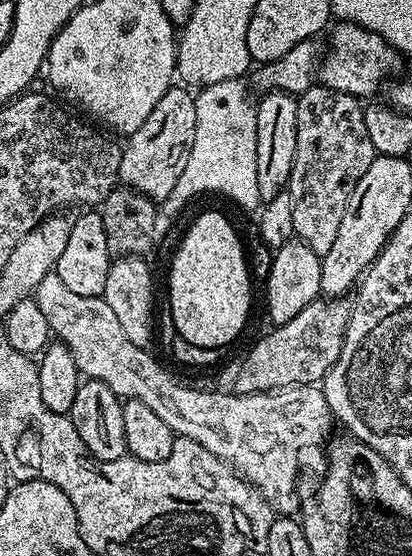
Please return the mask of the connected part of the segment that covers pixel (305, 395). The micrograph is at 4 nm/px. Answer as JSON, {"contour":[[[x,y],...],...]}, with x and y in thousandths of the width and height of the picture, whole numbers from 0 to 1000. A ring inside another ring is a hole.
{"contour":[[[129,491],[102,498],[85,520],[83,536],[92,556],[102,556],[104,567],[112,568],[119,597],[160,621],[167,646],[180,649],[187,669],[204,682],[248,685],[248,692],[265,696],[294,719],[345,721],[345,728],[362,732],[388,755],[413,764],[427,784],[481,793],[490,808],[510,808],[519,822],[556,833],[575,854],[621,878],[621,885],[650,903],[663,921],[706,921],[699,917],[718,905],[718,860],[738,838],[767,840],[774,833],[779,838],[791,818],[786,782],[803,779],[806,761],[811,763],[806,737],[774,694],[687,696],[680,703],[629,703],[614,710],[541,710],[534,703],[454,696],[451,691],[434,689],[367,638],[367,629],[325,621],[325,613],[306,606],[306,597],[286,579],[286,568],[267,558],[267,549],[257,549],[245,532],[199,534],[192,527],[175,525],[153,509],[150,498]]]}

